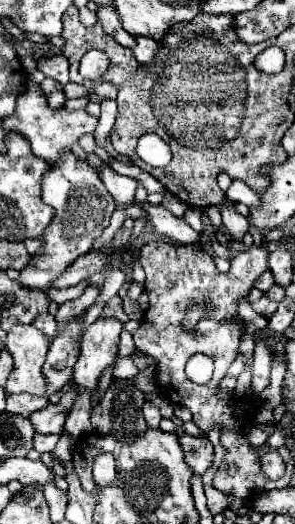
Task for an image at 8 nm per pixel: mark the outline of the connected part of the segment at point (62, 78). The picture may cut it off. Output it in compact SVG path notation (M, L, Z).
M44 53L44 55L40 55L40 59L38 59L38 69L40 69L44 75L60 81L62 85L66 85L66 83L70 81L70 77L68 77L68 61L66 61L66 59L52 59L52 61L46 63L46 53Z

